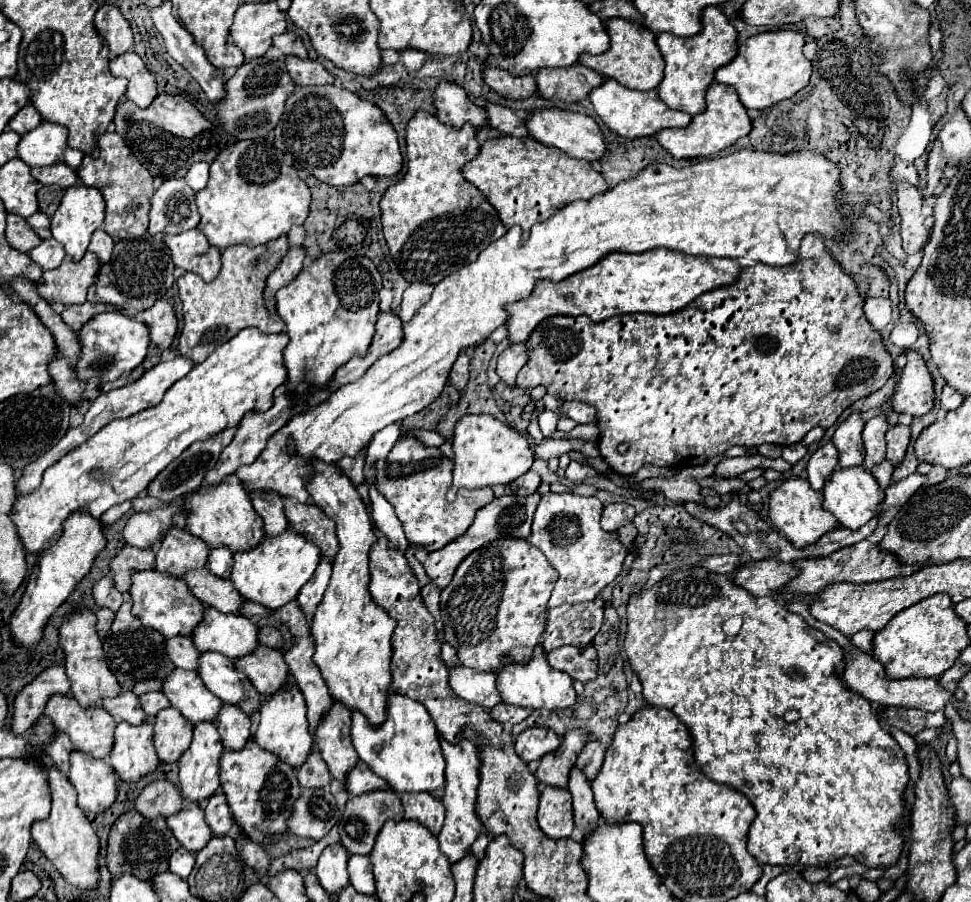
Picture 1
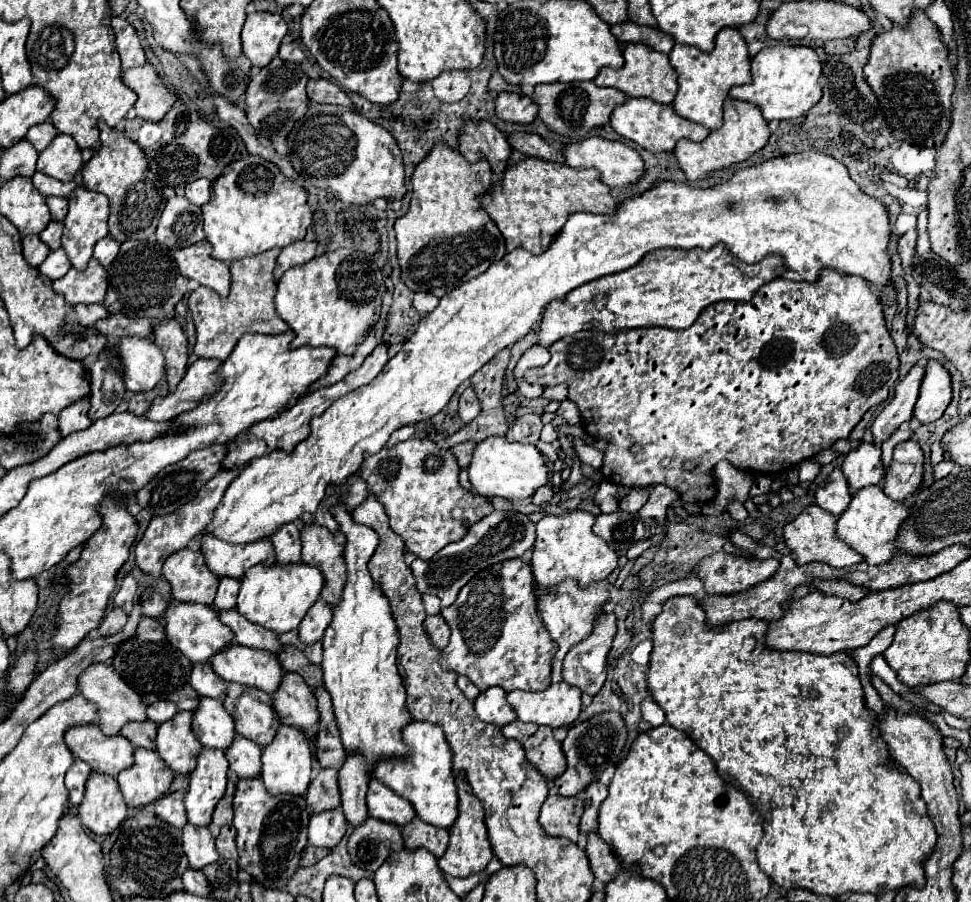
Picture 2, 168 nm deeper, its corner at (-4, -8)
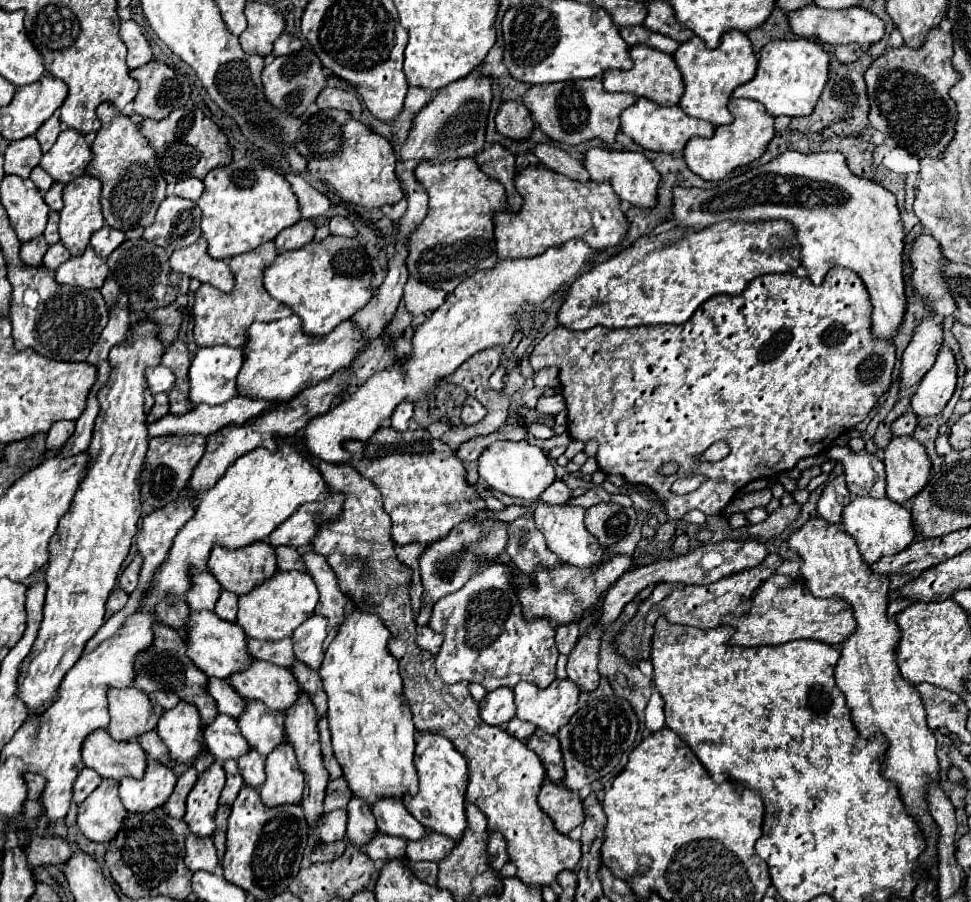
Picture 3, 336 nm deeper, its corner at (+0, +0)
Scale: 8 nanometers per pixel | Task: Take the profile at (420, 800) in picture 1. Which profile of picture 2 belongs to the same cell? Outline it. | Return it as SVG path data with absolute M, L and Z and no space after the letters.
M418 816L414 820L410 820L408 826L402 828L402 836L404 836L406 848L410 848L410 850L426 848L436 858L440 858L448 846L448 830L430 826L428 822L418 820Z

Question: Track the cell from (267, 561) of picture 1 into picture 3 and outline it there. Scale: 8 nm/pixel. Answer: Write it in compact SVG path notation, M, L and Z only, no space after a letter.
M276 572L270 580L266 580L262 586L256 586L250 594L240 596L240 602L236 594L222 592L220 600L216 602L216 614L226 620L234 622L236 614L238 620L236 624L244 630L246 638L256 638L256 640L282 640L290 638L294 630L314 614L314 608L318 604L318 590L314 586L314 580L310 578L308 572Z

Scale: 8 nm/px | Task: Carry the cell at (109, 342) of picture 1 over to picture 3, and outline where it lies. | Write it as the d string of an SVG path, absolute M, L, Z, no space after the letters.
M156 366L156 368L148 368L146 370L146 380L148 380L148 388L152 390L152 394L164 392L168 394L174 388L174 374L166 368L166 366Z

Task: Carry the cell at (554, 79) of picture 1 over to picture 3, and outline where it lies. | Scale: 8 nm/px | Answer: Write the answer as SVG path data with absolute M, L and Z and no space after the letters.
M592 78L556 84L536 84L524 94L522 102L548 138L568 146L576 146L592 138L600 138L602 142L612 144L620 130L620 114L636 102L636 96L606 92L602 80Z

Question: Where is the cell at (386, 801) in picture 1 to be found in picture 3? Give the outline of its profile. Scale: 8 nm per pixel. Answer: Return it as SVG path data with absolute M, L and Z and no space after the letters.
M376 834L376 838L364 848L372 860L402 860L406 856L406 840L388 834Z

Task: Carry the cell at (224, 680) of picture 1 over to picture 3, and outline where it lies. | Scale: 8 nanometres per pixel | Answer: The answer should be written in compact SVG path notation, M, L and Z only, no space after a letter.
M260 702L246 704L246 712L238 718L238 728L248 744L262 756L268 756L270 750L286 742L284 714L272 712Z

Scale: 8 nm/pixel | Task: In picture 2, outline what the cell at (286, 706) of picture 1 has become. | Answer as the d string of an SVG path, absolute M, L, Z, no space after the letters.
M280 724L270 746L264 746L260 776L270 794L304 794L312 776L312 746L306 738L306 732L296 730L296 726Z

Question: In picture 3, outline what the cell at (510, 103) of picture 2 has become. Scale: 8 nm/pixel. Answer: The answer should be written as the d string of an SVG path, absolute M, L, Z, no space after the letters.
M504 102L496 116L496 130L514 142L522 142L530 138L534 122L524 104Z

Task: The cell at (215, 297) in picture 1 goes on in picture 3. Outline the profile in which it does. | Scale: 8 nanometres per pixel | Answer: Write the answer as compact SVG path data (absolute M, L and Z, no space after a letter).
M264 242L262 246L240 254L236 258L230 260L232 266L232 274L234 274L234 290L230 294L220 292L218 288L210 286L210 284L202 284L198 288L198 292L194 294L196 302L194 302L194 340L198 346L232 346L238 348L242 344L246 344L246 330L250 328L252 322L274 322L280 318L286 318L292 314L292 310L270 298L270 294L266 292L264 284L262 284L262 272L266 266L270 266L276 258L276 248L274 242Z

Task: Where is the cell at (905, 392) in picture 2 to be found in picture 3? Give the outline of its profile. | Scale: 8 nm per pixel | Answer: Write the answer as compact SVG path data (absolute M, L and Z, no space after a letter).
M926 312L926 316L914 330L914 336L902 356L900 396L906 396L908 390L932 368L936 354L940 350L942 338L944 338L944 332L942 332L940 318L934 318L932 312Z

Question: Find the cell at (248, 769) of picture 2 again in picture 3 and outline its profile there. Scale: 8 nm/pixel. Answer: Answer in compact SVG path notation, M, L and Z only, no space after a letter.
M250 750L246 756L242 756L238 760L238 768L240 768L240 774L244 776L244 782L252 788L260 788L262 782L266 780L264 760L256 750Z

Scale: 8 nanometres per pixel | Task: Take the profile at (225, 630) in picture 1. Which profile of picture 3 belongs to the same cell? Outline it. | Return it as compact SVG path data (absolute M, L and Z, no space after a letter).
M252 660L244 672L230 678L230 684L244 700L264 702L276 712L286 712L300 696L300 686L288 668L272 666L262 660Z

